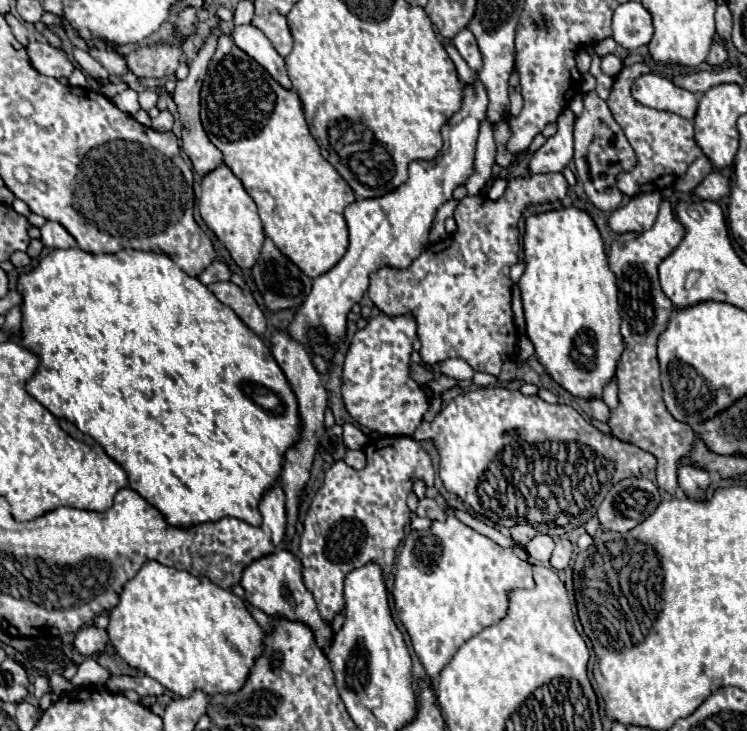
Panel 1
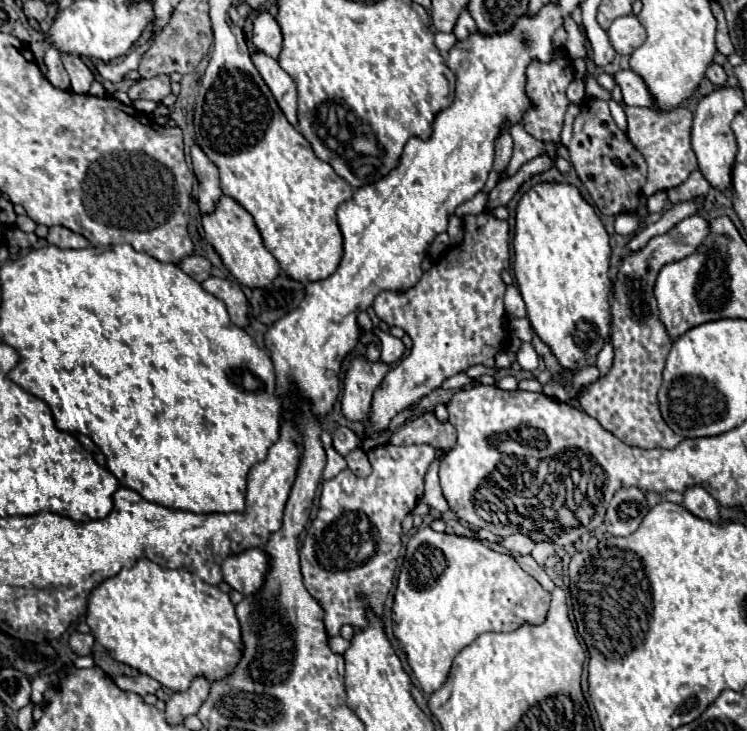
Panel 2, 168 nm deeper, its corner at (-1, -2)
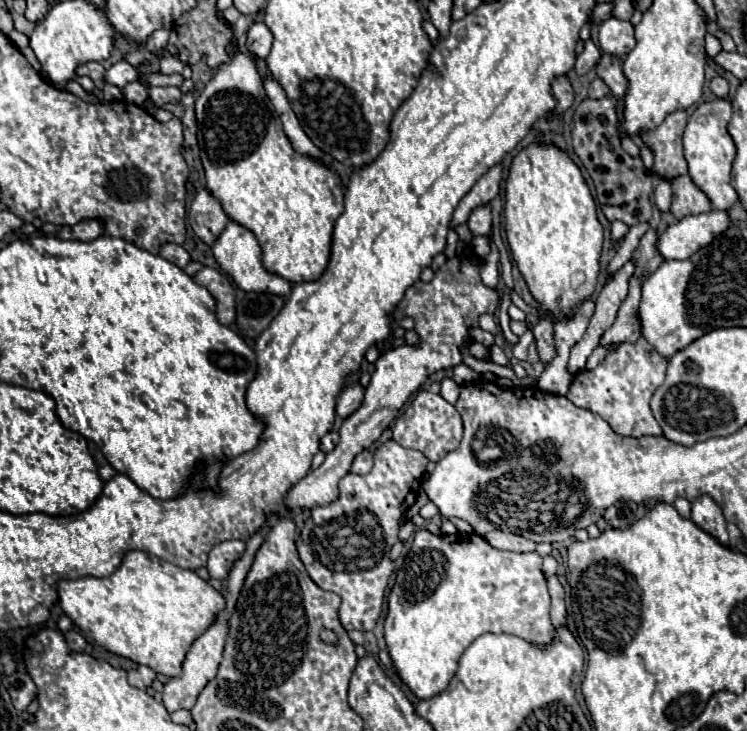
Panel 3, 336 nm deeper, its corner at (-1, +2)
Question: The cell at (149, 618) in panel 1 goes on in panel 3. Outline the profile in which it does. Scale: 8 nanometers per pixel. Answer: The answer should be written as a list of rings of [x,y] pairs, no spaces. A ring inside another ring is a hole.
[[[133,550],[125,556],[121,566],[107,578],[85,576],[79,580],[61,580],[59,582],[59,604],[65,614],[99,646],[105,650],[129,658],[137,664],[149,666],[157,674],[165,674],[169,678],[181,676],[183,660],[191,648],[191,644],[217,622],[219,614],[225,610],[225,596],[217,592],[209,582],[199,578],[191,570],[183,570],[167,560],[149,556],[141,550]]]

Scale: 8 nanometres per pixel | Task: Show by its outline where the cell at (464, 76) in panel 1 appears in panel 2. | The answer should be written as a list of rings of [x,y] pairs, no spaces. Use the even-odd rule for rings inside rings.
[[[435,32],[435,46],[441,52],[449,52],[449,48],[453,48],[457,42],[457,38],[453,34],[443,34],[443,32]]]

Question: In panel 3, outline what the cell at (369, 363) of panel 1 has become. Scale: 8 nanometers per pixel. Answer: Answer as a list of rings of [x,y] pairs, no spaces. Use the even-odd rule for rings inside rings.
[[[359,382],[351,384],[349,388],[345,388],[345,390],[341,392],[341,396],[337,398],[337,414],[339,414],[341,418],[351,416],[351,414],[361,406],[363,396],[365,396],[365,388],[363,388]]]

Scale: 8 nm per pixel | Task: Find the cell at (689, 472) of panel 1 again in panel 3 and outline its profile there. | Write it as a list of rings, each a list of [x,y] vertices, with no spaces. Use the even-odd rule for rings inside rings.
[[[699,496],[691,502],[691,520],[705,532],[713,534],[719,542],[729,544],[727,522],[723,518],[719,504],[711,496]]]

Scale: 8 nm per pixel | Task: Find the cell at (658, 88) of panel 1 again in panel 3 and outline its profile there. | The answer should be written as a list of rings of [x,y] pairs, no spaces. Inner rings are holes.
[[[603,54],[601,56],[601,62],[597,64],[597,76],[609,86],[609,90],[615,94],[615,96],[625,96],[627,94],[627,78],[623,74],[623,68],[621,68],[621,62],[613,56],[613,54]]]

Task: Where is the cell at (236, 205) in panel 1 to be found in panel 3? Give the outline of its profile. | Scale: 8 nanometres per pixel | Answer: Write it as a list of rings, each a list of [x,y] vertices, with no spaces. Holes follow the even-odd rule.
[[[235,220],[227,222],[225,230],[219,234],[219,238],[211,246],[211,250],[213,250],[217,264],[233,278],[233,282],[241,290],[245,290],[245,292],[271,292],[271,294],[279,294],[279,296],[285,296],[291,292],[291,284],[285,278],[269,272],[263,266],[263,260],[261,260],[263,252],[261,252],[261,246],[259,246],[255,234],[251,230],[247,230],[245,226],[237,224]]]

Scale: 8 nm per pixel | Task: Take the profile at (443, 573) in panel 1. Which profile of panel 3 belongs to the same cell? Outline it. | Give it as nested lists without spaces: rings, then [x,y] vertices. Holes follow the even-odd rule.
[[[421,528],[417,530],[415,538],[413,538],[413,546],[409,550],[409,554],[405,556],[405,564],[403,568],[397,572],[397,580],[395,580],[395,586],[391,588],[391,594],[389,594],[389,612],[387,612],[387,618],[385,618],[385,642],[387,642],[387,648],[389,648],[389,654],[391,654],[391,660],[393,664],[397,666],[399,670],[399,676],[401,680],[409,686],[409,690],[417,696],[417,698],[431,698],[439,692],[443,692],[449,684],[449,680],[453,678],[455,670],[457,670],[457,662],[459,662],[459,656],[463,654],[463,650],[481,634],[485,632],[505,632],[505,634],[515,634],[519,638],[525,638],[529,642],[535,642],[535,644],[547,644],[551,642],[553,634],[555,634],[555,628],[551,624],[551,618],[549,618],[549,592],[547,592],[547,582],[545,582],[545,576],[541,572],[541,556],[537,552],[529,552],[529,554],[517,554],[517,552],[505,552],[505,550],[497,550],[493,548],[485,538],[477,536],[477,534],[453,534],[453,536],[443,536],[443,534],[431,534],[429,530]]]

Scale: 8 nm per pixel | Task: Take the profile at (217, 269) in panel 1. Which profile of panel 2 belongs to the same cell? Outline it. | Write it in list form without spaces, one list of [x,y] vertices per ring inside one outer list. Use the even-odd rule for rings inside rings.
[[[185,256],[181,262],[179,262],[179,268],[185,272],[185,274],[189,274],[191,278],[195,278],[195,280],[199,280],[199,282],[203,282],[203,280],[207,280],[209,276],[211,276],[211,264],[209,264],[209,260],[207,258],[203,258],[203,256]]]

